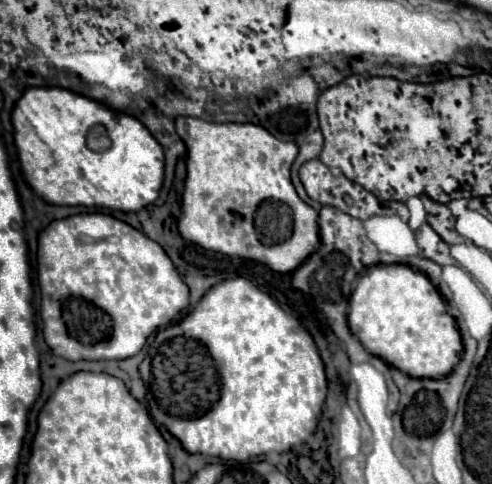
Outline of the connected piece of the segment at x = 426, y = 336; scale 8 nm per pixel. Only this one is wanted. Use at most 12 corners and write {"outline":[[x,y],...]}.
{"outline":[[376,264],[348,324],[412,378],[462,356],[446,300],[420,270]]}

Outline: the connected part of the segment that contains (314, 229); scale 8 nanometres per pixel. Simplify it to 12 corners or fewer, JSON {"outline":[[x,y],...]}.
{"outline":[[178,118],[178,222],[204,250],[294,272],[320,246],[294,142]]}

